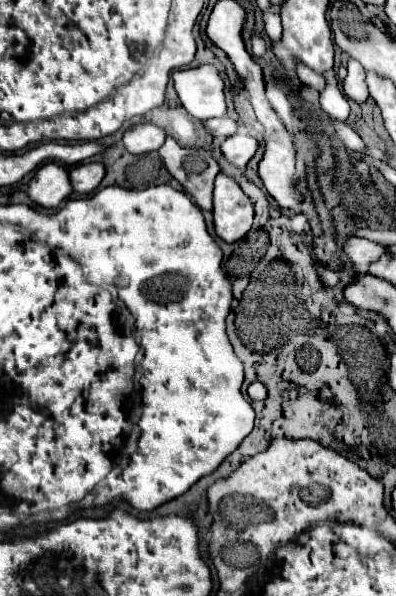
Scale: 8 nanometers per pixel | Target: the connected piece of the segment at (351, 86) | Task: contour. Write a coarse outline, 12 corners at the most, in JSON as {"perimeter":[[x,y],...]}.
{"perimeter":[[348,61],[348,75],[340,83],[344,95],[362,105],[368,99],[364,69]]}

